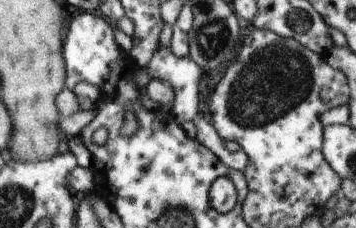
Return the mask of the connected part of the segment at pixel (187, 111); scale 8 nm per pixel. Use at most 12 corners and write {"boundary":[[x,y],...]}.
{"boundary":[[158,48],[145,65],[174,92],[178,125],[198,113],[203,69],[189,57]]}

